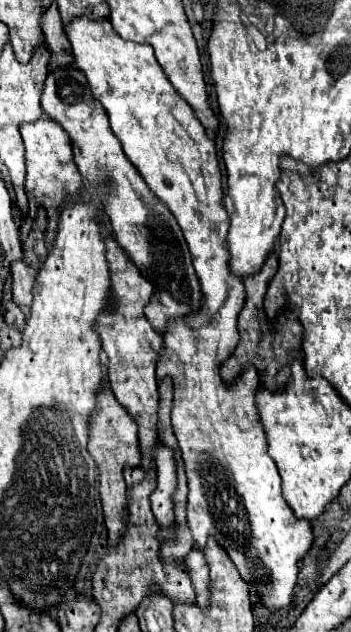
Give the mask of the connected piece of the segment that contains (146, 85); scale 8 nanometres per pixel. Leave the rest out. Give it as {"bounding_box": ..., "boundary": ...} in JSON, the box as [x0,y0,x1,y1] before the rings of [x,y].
{"bounding_box":[63,17,313,611],"boundary":[[[73,17],[63,23],[63,29],[71,43],[75,65],[85,73],[93,97],[103,103],[111,129],[121,141],[127,159],[137,167],[155,197],[175,215],[203,289],[203,309],[199,311],[199,317],[175,321],[175,329],[167,333],[165,351],[157,363],[157,383],[171,377],[175,391],[171,419],[189,481],[187,525],[197,545],[205,545],[209,537],[223,545],[243,581],[249,585],[253,599],[259,599],[269,611],[287,609],[293,601],[301,563],[311,551],[313,531],[307,521],[299,521],[291,513],[291,507],[281,497],[281,477],[275,461],[267,453],[267,437],[255,403],[259,391],[257,371],[251,365],[245,365],[243,377],[239,377],[231,389],[227,389],[219,377],[222,362],[231,357],[232,348],[239,342],[237,319],[245,303],[245,287],[227,273],[227,249],[223,249],[223,237],[227,237],[227,213],[223,209],[223,187],[215,143],[207,137],[205,127],[199,123],[187,101],[183,101],[167,81],[151,45],[121,39],[111,29],[109,19]]]}

